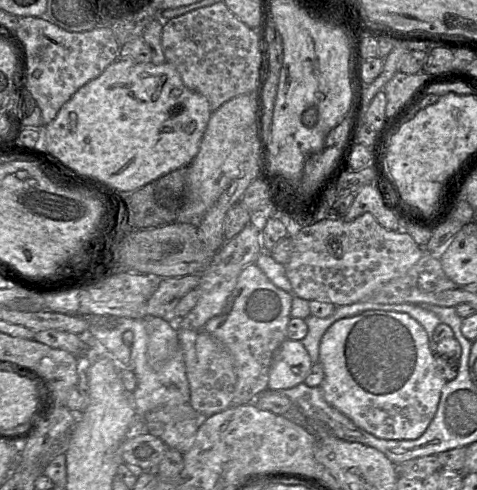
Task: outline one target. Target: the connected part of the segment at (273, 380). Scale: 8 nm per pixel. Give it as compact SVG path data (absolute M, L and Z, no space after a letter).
M286 339L273 358L268 389L289 389L304 383L312 365L310 356L302 342Z

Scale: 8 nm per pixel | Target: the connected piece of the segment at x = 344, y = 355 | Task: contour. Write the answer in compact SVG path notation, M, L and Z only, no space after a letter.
M367 310L341 318L324 333L319 348L325 400L358 427L385 440L419 438L434 418L446 380L440 377L428 335L410 315Z

